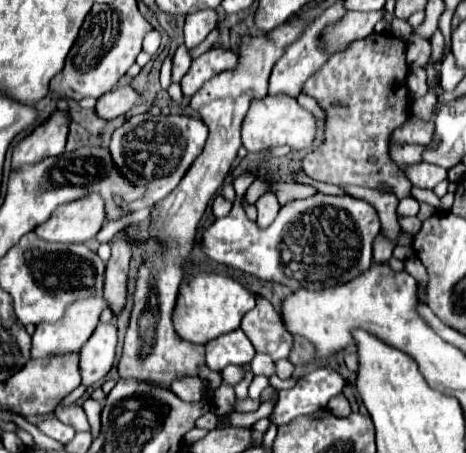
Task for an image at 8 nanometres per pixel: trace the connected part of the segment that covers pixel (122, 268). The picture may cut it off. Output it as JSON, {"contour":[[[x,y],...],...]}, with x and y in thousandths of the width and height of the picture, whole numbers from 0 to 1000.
{"contour":[[[245,523],[240,528],[240,567],[227,585],[227,629],[223,629],[223,660],[232,664],[245,700],[253,700],[270,673],[275,576],[279,576],[275,523]]]}

